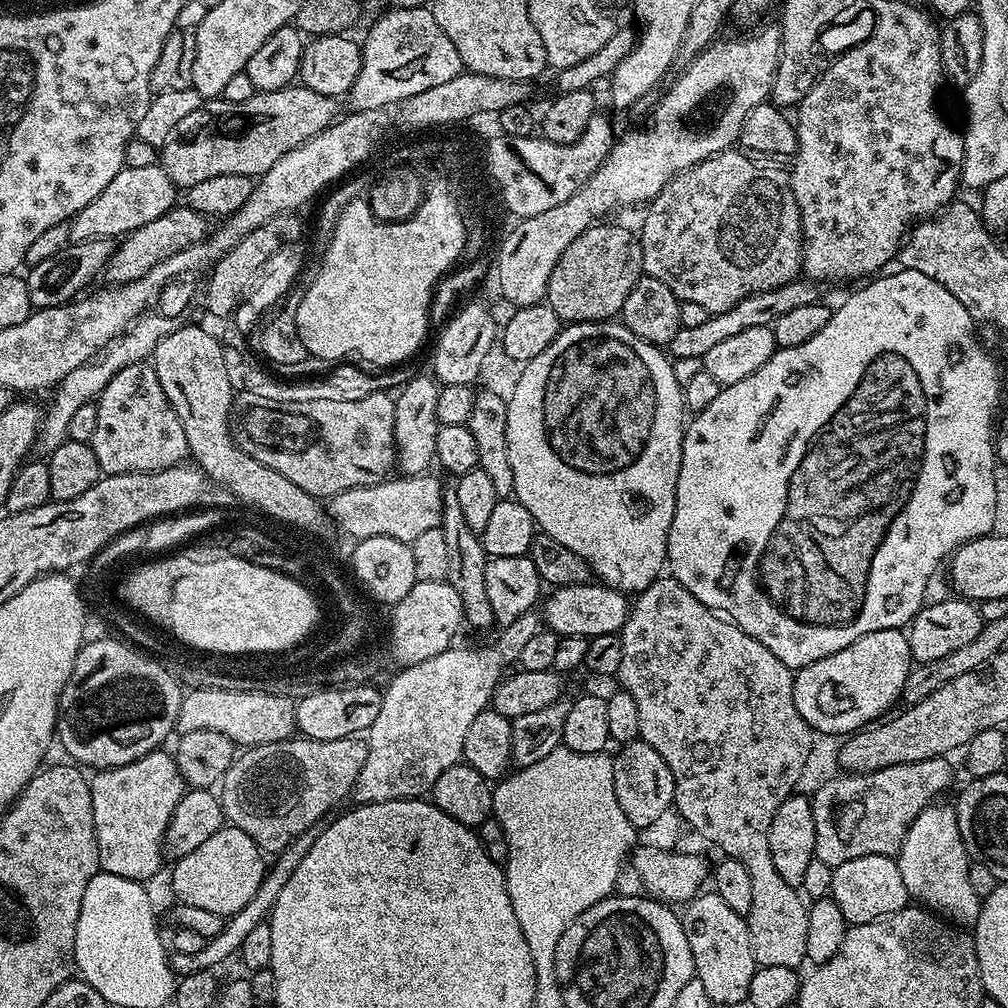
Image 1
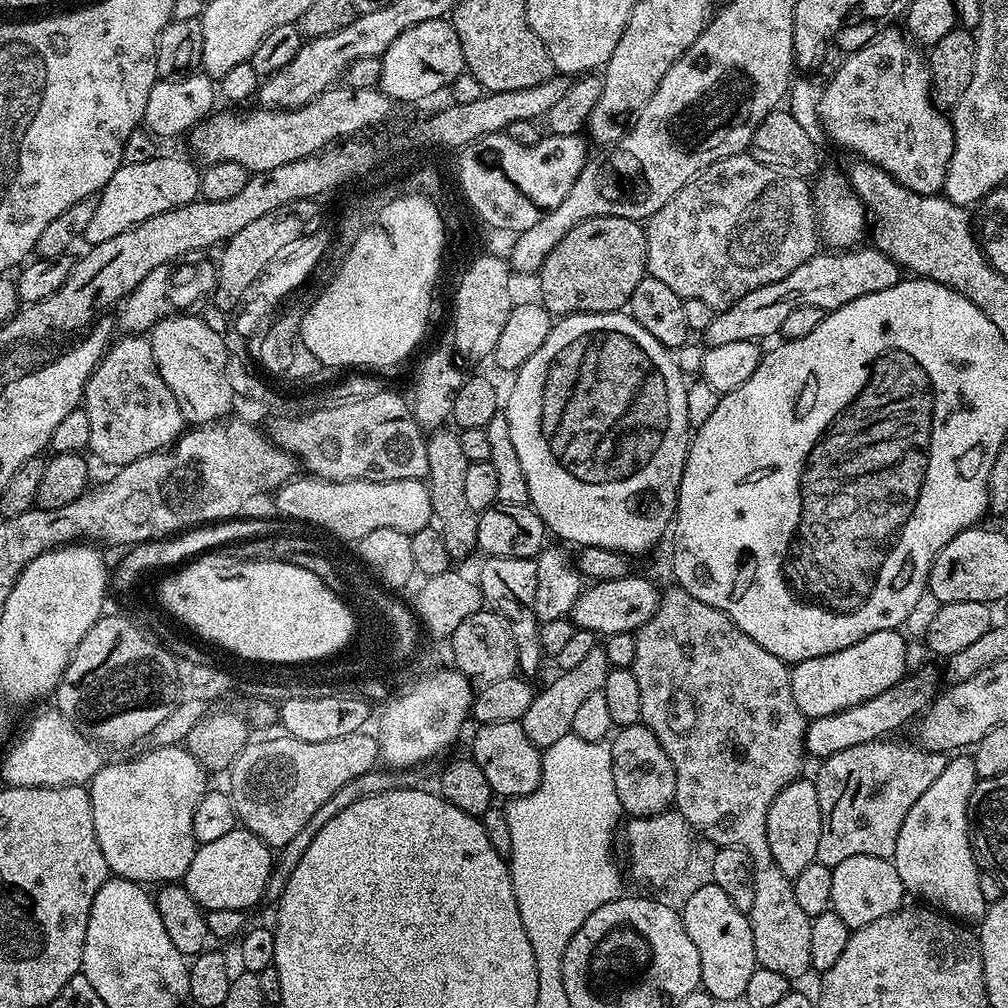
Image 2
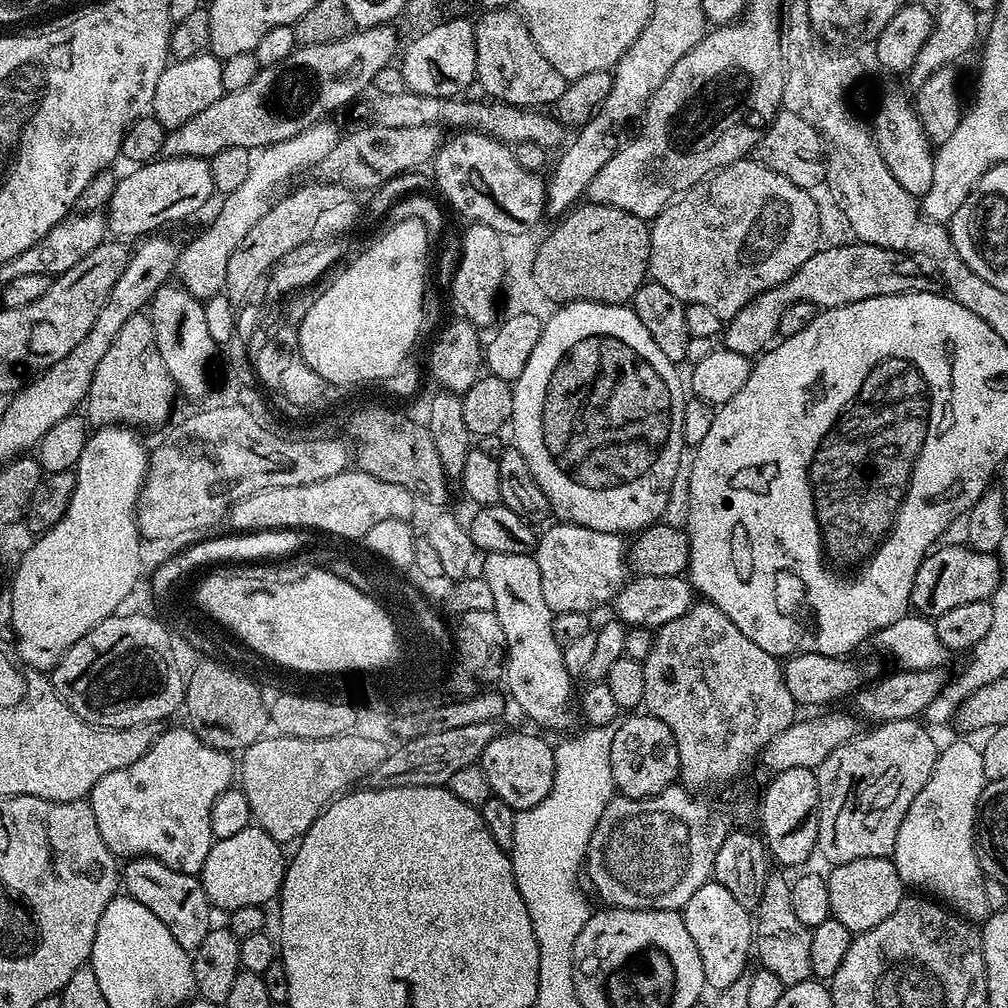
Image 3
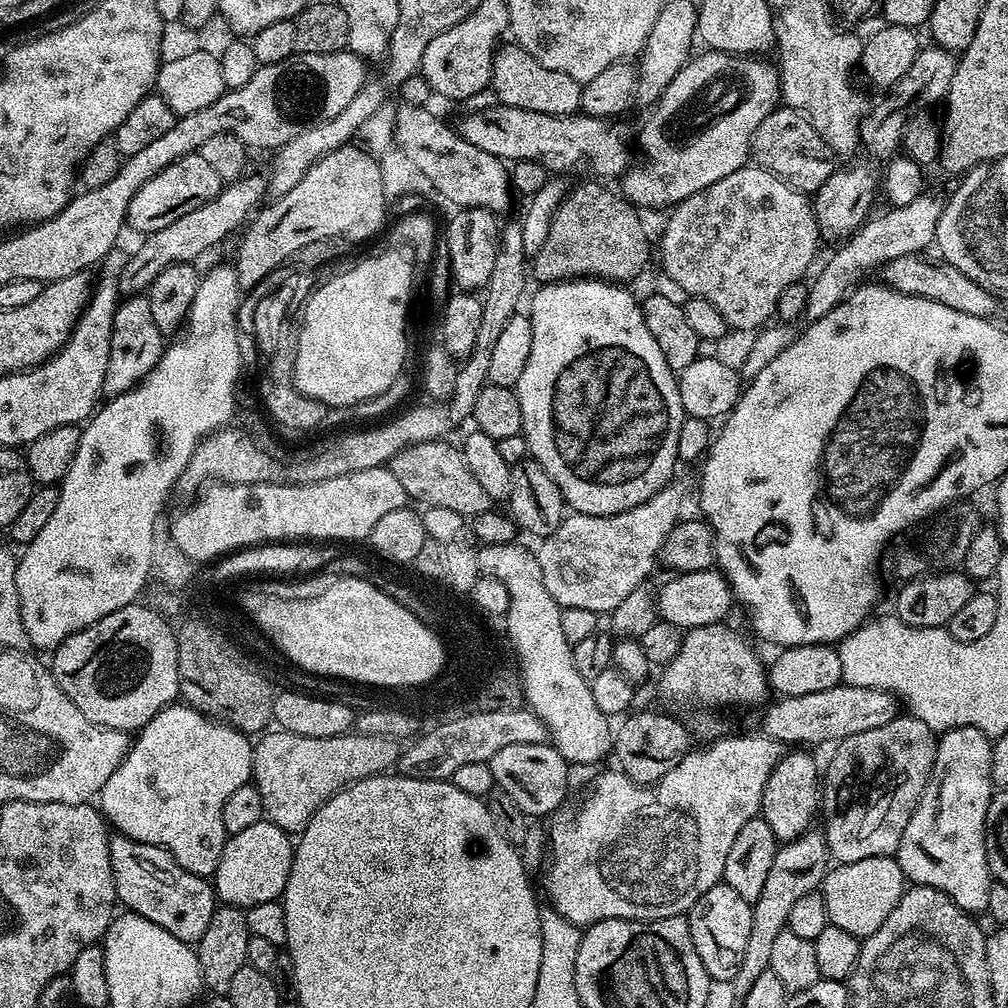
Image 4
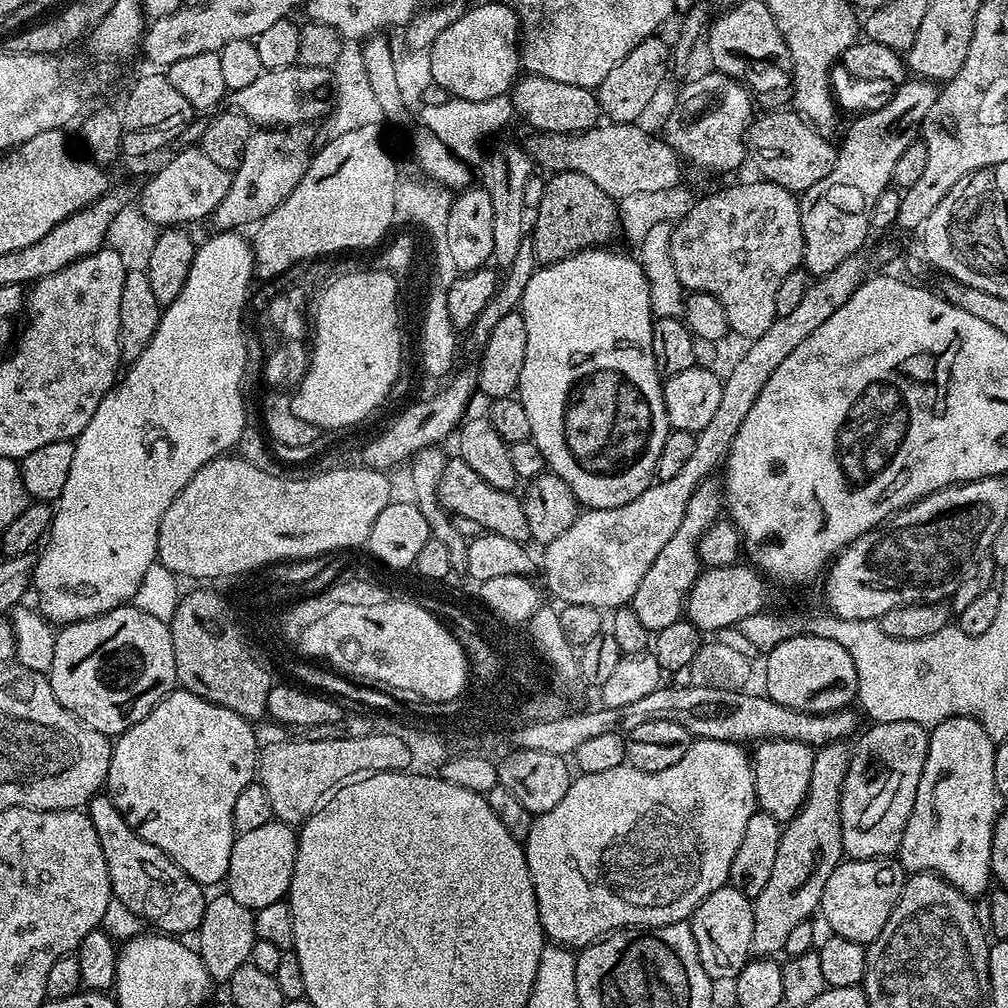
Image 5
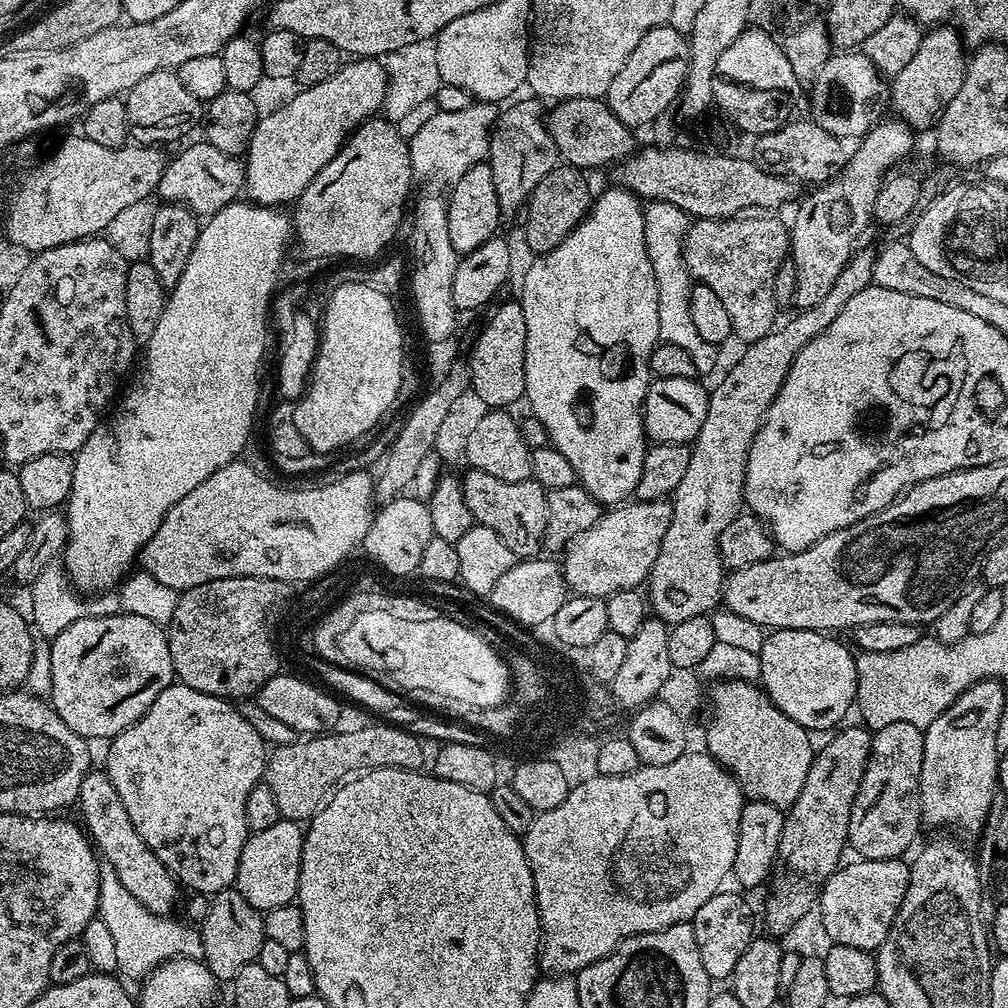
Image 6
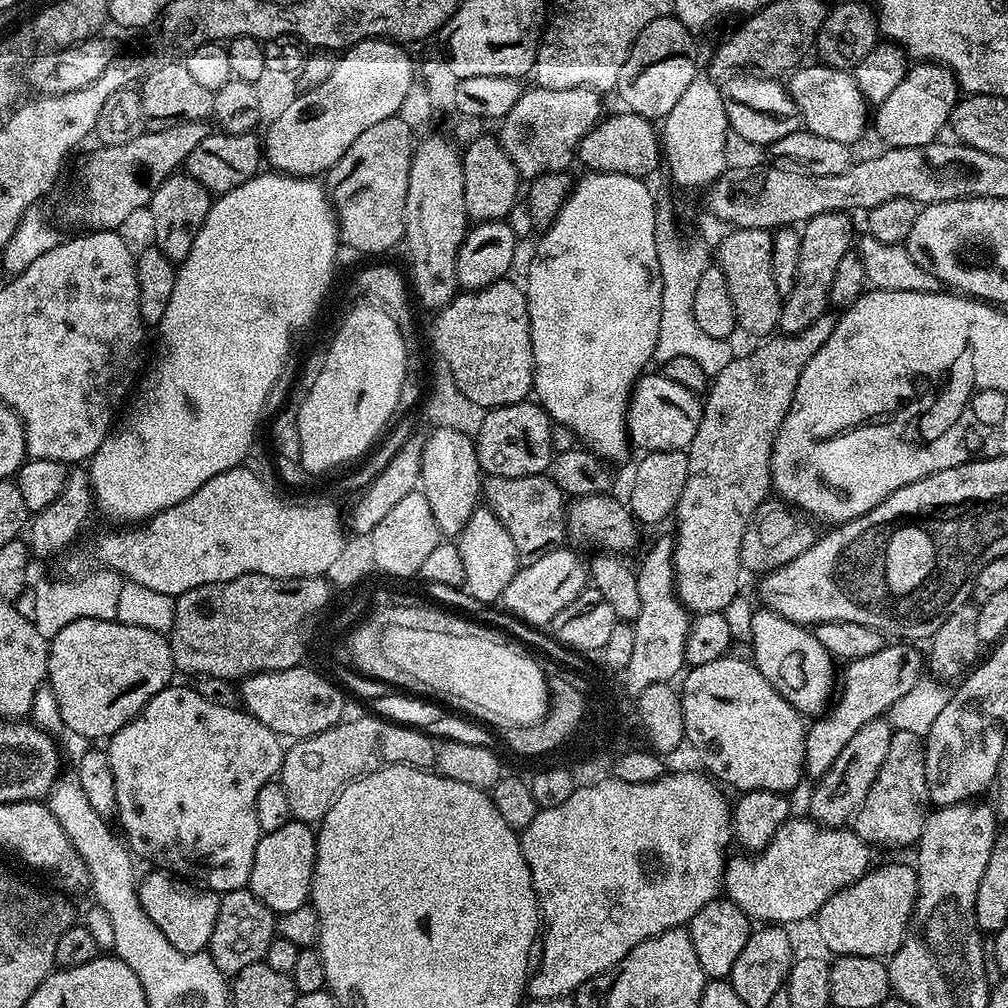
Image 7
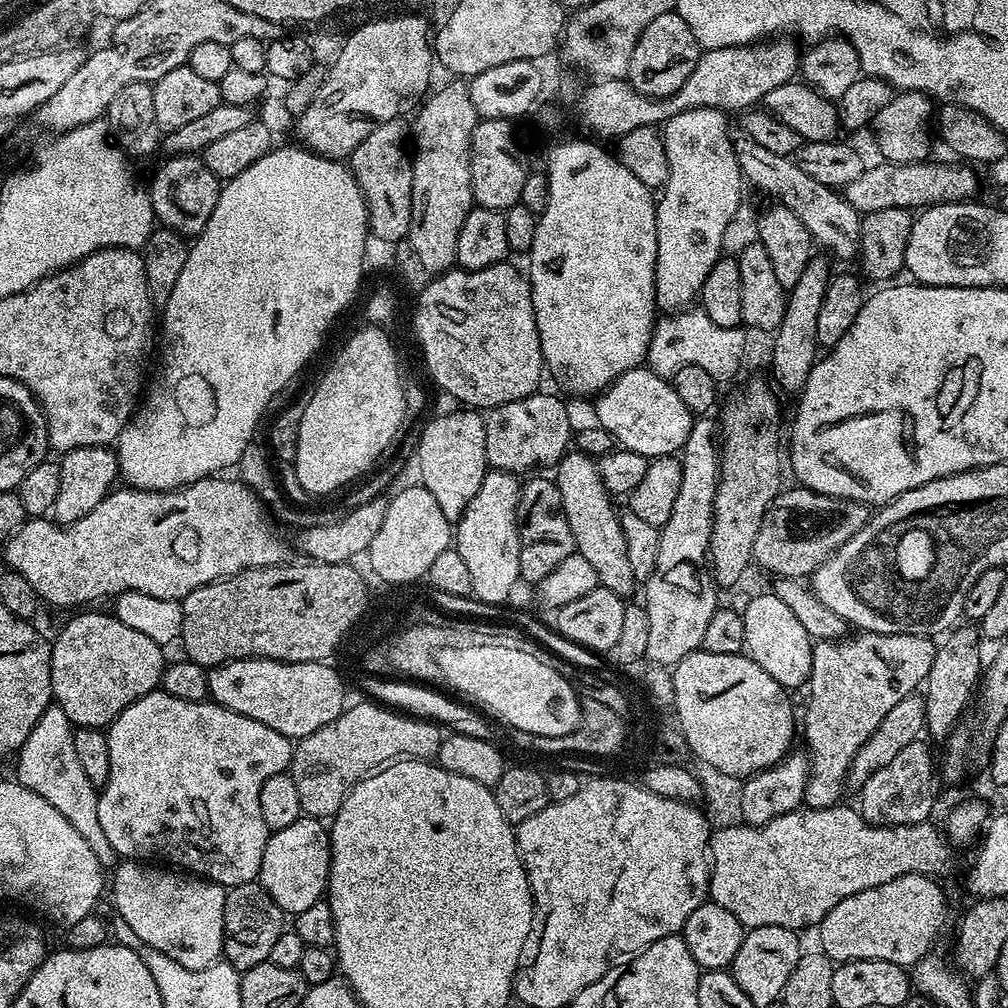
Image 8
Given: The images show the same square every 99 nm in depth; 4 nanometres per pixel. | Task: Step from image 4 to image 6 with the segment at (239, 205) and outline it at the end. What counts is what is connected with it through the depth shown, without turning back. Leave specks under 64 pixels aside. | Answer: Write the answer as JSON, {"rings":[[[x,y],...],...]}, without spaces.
{"rings":[[[356,58],[348,63],[341,66],[326,82],[318,82],[309,88],[301,87],[300,93],[293,100],[286,101],[281,108],[276,108],[265,116],[263,113],[257,119],[244,166],[244,192],[251,203],[288,206],[299,200],[306,186],[314,182],[318,170],[322,170],[322,166],[326,166],[326,162],[330,162],[330,158],[338,154],[344,141],[365,120],[375,117],[383,109],[389,86],[383,63],[376,58]]]}

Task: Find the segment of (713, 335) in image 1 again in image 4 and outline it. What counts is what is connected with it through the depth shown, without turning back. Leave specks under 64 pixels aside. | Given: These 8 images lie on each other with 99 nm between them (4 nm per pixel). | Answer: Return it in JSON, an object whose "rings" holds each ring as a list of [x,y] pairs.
{"rings":[[[915,252],[914,254],[902,254],[890,262],[882,265],[883,283],[888,287],[898,290],[902,294],[910,294],[918,298],[926,298],[930,302],[942,302],[942,306],[950,306],[950,310],[959,310],[961,314],[974,314],[978,318],[987,320],[995,317],[997,297],[987,292],[974,278],[966,278],[958,266],[954,266],[948,260],[939,255]]]}

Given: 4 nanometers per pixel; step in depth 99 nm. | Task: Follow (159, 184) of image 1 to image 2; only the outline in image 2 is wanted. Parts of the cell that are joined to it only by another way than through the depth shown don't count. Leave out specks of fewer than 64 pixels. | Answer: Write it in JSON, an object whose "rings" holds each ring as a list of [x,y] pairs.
{"rings":[[[157,154],[150,162],[141,162],[138,166],[121,164],[118,170],[114,170],[114,178],[110,178],[110,182],[106,182],[106,186],[96,196],[98,206],[86,226],[83,243],[86,242],[88,246],[101,244],[146,222],[146,218],[154,218],[154,214],[186,206],[197,199],[200,196],[201,169],[191,159],[188,160]]]}

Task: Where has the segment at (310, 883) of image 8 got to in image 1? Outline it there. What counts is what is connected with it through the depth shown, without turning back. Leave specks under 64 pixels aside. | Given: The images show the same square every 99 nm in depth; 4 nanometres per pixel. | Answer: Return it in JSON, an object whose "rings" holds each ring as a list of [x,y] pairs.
{"rings":[[[231,826],[220,828],[190,854],[179,857],[172,868],[172,892],[179,903],[199,906],[225,918],[238,914],[258,894],[258,886],[266,871],[266,856],[242,830]]]}

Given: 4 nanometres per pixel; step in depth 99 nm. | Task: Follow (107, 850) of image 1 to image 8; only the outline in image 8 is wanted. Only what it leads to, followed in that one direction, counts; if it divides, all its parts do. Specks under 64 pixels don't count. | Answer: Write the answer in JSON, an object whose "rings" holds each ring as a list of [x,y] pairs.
{"rings":[[[163,690],[146,694],[130,706],[126,706],[126,710],[122,710],[122,714],[118,714],[115,720],[107,725],[106,735],[110,746],[110,774],[104,787],[98,792],[98,822],[101,823],[102,830],[105,831],[106,838],[117,857],[141,862],[163,862],[165,865],[187,870],[203,879],[213,880],[216,884],[223,884],[225,889],[259,877],[262,854],[266,850],[270,830],[262,819],[262,806],[258,806],[258,794],[262,794],[262,782],[266,782],[266,778],[289,771],[294,747],[289,737],[278,734],[278,730],[270,730],[270,726],[262,726],[262,722],[254,722],[254,718],[246,718],[218,703],[184,701]]]}

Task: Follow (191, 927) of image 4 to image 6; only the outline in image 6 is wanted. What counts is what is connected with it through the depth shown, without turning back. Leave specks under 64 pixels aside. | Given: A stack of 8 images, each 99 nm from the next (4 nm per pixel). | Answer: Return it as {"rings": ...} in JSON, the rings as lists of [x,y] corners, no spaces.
{"rings":[[[89,770],[86,778],[82,778],[82,790],[78,801],[80,808],[79,819],[86,829],[89,837],[103,863],[118,874],[118,880],[146,910],[150,910],[159,916],[168,916],[176,908],[176,899],[182,893],[181,885],[178,883],[172,871],[142,842],[142,834],[134,830],[134,822],[130,822],[130,814],[126,814],[126,805],[122,803],[122,798],[118,798],[118,790],[114,790],[114,782],[110,782],[110,774],[107,770]]]}

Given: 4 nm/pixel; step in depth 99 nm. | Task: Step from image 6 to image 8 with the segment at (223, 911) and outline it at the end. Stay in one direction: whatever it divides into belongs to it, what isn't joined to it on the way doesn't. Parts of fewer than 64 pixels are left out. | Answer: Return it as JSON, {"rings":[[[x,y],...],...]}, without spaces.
{"rings":[[[256,880],[227,889],[226,910],[224,911],[223,959],[235,968],[253,968],[267,961],[274,942],[286,930],[286,913],[266,894]]]}

